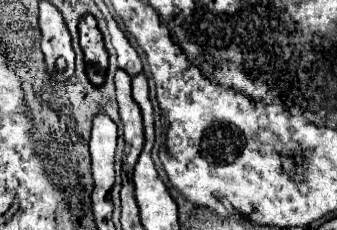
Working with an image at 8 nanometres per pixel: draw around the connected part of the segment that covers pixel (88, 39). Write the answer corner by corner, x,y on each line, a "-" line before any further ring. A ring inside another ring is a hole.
84,16
78,24
80,30
80,46
84,52
86,62
86,74
94,86
102,86
104,82
104,70
108,70
108,52
102,42
102,34
96,26
94,16

